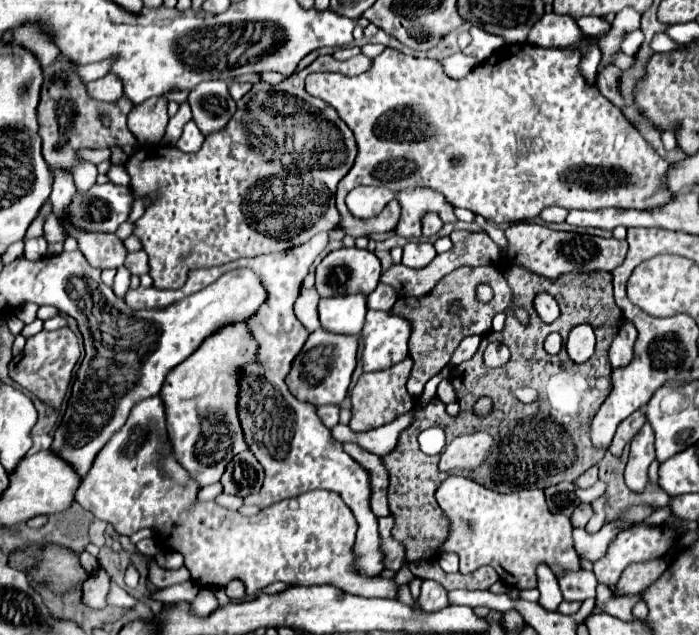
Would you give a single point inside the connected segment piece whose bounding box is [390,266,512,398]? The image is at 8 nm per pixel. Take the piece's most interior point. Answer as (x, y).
(435, 334)

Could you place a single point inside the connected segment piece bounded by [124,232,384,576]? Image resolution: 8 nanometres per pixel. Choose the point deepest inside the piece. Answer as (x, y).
(297, 452)

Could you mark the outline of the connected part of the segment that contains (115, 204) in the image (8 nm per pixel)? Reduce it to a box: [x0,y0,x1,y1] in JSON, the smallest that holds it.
[66,182,134,233]

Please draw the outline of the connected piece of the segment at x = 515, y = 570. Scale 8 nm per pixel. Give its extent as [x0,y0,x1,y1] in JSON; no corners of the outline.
[436,476,580,590]

